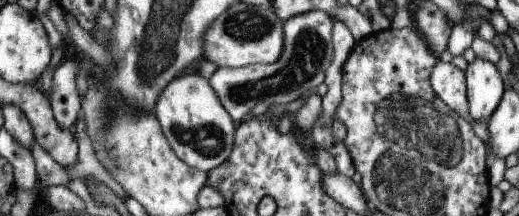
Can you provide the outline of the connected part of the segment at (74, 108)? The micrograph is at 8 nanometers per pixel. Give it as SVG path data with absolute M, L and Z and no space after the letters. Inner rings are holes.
M78 60L64 61L52 73L50 92L46 94L52 117L59 127L72 130L80 112L75 81L78 72Z

